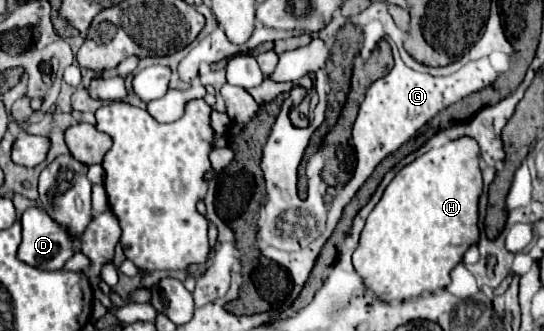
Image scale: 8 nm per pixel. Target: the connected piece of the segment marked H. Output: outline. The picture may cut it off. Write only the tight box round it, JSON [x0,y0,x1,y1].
[353,137,483,301]

